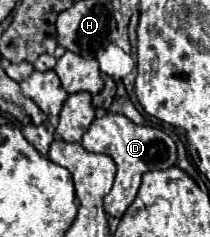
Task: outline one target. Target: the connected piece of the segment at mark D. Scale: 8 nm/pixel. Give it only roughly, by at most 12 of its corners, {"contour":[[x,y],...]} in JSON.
{"contour":[[120,113],[94,119],[80,145],[116,161],[104,209],[122,217],[142,173],[176,163],[156,127]]}

